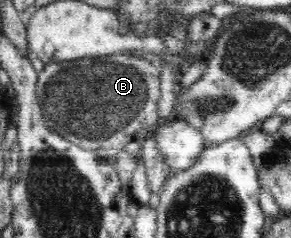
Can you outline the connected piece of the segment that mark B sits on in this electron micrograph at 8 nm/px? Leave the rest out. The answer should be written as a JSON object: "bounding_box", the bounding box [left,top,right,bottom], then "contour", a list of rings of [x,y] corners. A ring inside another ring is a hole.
{"bounding_box":[35,53,160,161],"contour":[[[134,53],[48,62],[38,72],[35,88],[48,129],[105,160],[113,161],[127,143],[148,139],[160,122],[160,67]]]}

